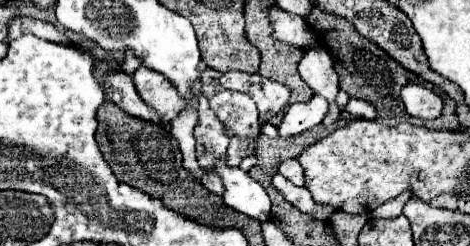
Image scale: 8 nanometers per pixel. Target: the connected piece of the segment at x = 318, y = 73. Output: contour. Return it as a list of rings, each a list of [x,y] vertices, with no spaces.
[[[320,47],[306,49],[298,63],[298,73],[316,95],[324,95],[328,99],[329,111],[321,125],[324,127],[332,125],[339,119],[341,112],[335,102],[340,87],[338,87],[338,75],[332,65],[332,57]]]

